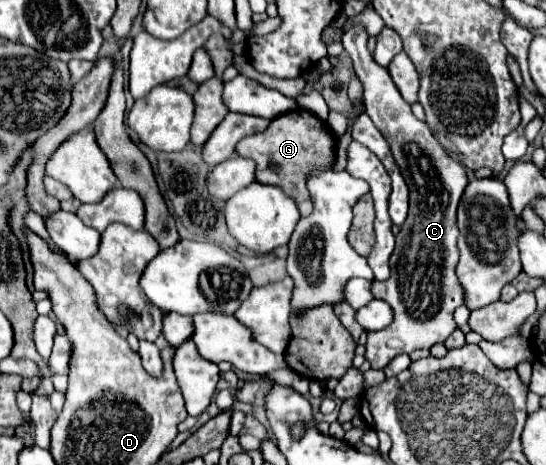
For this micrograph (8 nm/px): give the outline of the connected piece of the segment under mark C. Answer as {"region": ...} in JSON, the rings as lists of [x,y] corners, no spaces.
{"region":[[[353,24],[343,34],[343,46],[353,60],[355,74],[363,82],[365,112],[391,144],[395,162],[411,192],[409,216],[397,234],[397,246],[391,256],[391,276],[385,282],[373,284],[375,298],[389,302],[395,312],[391,326],[378,332],[367,332],[365,358],[369,360],[371,368],[383,370],[395,356],[445,342],[455,330],[453,312],[463,304],[465,296],[463,286],[455,276],[455,266],[459,262],[459,230],[455,210],[469,180],[461,162],[437,142],[425,122],[413,116],[411,106],[401,98],[387,68],[377,66],[367,50],[367,38],[367,30],[361,24]]]}

